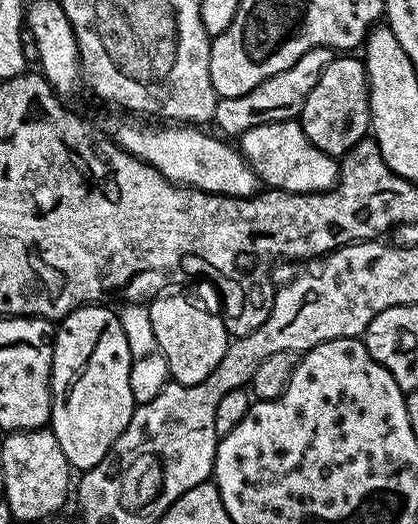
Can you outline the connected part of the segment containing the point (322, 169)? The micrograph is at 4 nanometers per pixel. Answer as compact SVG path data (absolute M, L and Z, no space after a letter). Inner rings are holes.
M299 119L266 122L262 126L254 126L239 136L238 147L254 170L257 181L277 192L329 192L340 179L340 164L337 157L318 150L318 146L310 142L310 138L306 138L302 130Z

